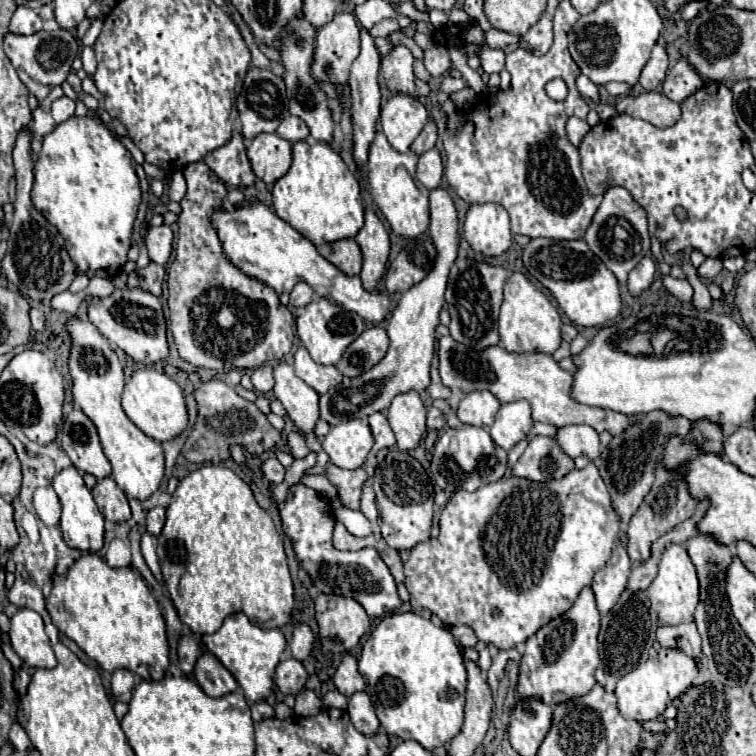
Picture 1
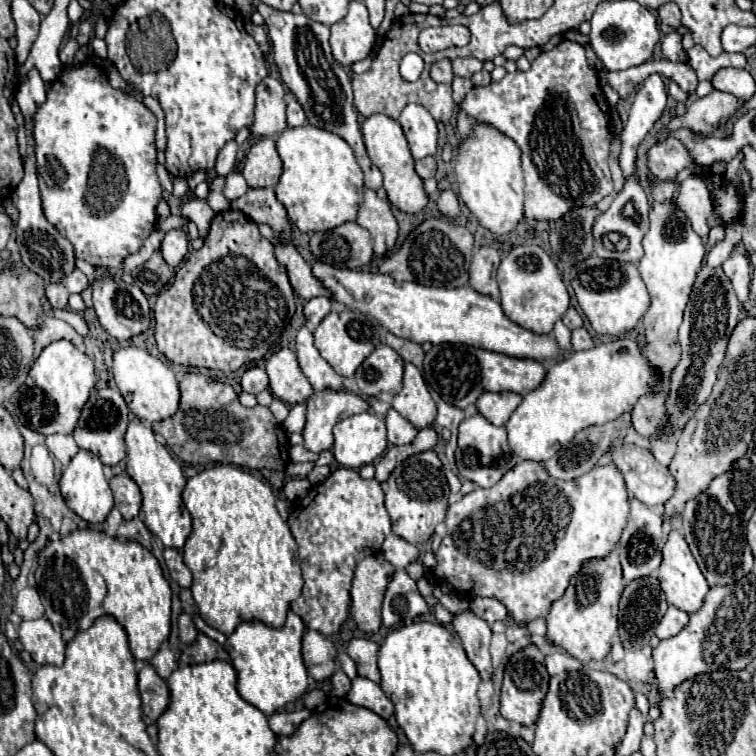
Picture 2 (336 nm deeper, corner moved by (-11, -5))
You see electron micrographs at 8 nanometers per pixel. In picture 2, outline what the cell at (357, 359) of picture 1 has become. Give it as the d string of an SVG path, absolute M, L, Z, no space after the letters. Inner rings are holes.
M378 345L356 369L356 385L362 395L396 395L402 385L404 359L388 345Z

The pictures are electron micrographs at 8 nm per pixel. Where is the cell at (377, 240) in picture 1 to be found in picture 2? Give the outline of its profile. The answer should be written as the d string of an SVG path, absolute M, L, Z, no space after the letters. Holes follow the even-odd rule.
M364 189L364 199L358 207L356 223L370 231L376 255L384 255L394 247L398 237L398 223L390 211L390 203L378 199L372 189Z

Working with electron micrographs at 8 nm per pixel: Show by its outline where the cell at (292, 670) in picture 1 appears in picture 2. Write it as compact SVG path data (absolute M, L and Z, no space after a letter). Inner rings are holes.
M306 629L302 639L302 655L310 677L326 681L336 671L336 645L314 629Z

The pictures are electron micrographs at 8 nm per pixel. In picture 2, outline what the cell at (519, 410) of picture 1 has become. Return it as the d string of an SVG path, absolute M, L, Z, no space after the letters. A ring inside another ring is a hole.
M628 337L596 345L588 351L576 351L564 361L548 363L544 381L524 395L524 401L506 423L508 443L520 459L548 461L578 431L630 413L632 405L650 391L654 379L652 365Z

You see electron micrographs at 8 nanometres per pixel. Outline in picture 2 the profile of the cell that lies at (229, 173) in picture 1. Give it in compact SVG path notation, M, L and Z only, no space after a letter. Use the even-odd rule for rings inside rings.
M250 189L244 197L232 201L232 209L238 209L252 217L256 223L266 223L274 233L288 235L292 231L284 205L276 199L274 189Z

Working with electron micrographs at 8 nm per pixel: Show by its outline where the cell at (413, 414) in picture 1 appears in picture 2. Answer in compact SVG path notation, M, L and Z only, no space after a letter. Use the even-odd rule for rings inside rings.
M404 363L404 387L398 395L394 395L392 407L418 429L434 423L436 403L430 397L424 377L416 365Z

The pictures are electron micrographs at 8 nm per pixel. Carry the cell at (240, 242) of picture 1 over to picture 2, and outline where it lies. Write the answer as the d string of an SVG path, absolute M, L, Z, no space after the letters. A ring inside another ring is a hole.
M326 263L312 265L314 277L332 291L334 299L350 309L362 311L384 325L398 337L412 339L416 343L462 343L474 345L486 351L518 357L518 359L562 359L564 353L552 335L538 335L512 323L502 311L500 303L488 295L476 293L472 287L444 289L424 287L418 283L398 283L390 275L362 273L350 269L336 269Z

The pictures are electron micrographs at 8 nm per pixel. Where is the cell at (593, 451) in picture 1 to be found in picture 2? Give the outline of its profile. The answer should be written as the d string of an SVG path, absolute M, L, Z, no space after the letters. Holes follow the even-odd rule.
M620 445L612 453L612 461L622 471L628 493L644 505L658 507L672 497L676 481L668 467L658 463L656 471L656 459L648 449L640 451L636 445Z

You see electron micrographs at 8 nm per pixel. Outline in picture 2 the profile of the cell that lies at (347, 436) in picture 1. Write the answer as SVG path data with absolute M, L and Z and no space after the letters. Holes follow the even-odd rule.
M358 413L340 421L334 429L334 457L342 467L360 469L386 449L384 421L374 413Z

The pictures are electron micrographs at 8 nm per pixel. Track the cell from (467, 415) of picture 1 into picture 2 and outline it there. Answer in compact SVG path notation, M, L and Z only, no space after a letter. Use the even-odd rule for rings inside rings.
M482 393L476 401L478 411L492 423L492 425L506 425L510 415L520 405L522 395L518 393Z

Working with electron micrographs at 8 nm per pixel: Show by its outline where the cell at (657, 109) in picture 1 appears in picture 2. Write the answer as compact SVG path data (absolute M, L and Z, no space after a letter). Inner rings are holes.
M712 91L710 95L690 103L690 109L686 111L684 117L670 119L668 129L676 131L680 127L688 127L694 133L710 135L720 125L732 121L736 111L740 109L740 105L742 105L742 101L736 95L722 93L722 91Z

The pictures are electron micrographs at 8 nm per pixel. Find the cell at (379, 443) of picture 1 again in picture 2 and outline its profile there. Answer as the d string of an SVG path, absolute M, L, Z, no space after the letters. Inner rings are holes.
M390 409L386 413L386 429L388 429L388 441L392 445L408 445L414 441L418 429L404 419L396 409Z

